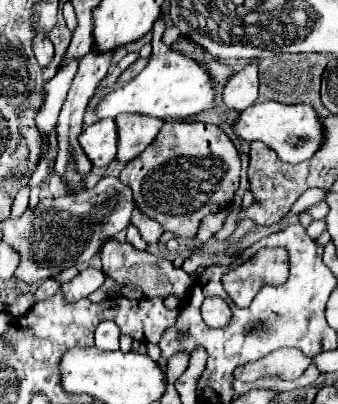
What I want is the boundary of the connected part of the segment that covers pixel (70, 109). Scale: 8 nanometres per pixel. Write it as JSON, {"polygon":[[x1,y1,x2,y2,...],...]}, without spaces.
{"polygon":[[92,46,92,50,80,60,78,74,76,74,76,78,74,78,74,82,72,82,72,88,70,88,70,92,68,92,68,98,66,98,66,102,64,102,64,106,62,106,60,116,58,116,58,144,60,144,60,150,58,150,58,158,56,158,54,170,56,170,56,174,60,174,60,176,64,176,66,164,68,164,68,160,70,160,70,154,68,154,70,148,72,148,74,154,76,154,76,168,78,168,78,172,82,174,82,178,92,170,92,162,88,162,88,158,82,154,82,148,80,148,80,144,78,144,76,138,78,138,78,134,80,134,80,130,82,130,82,118,84,118,86,106,88,106,90,98,94,96,94,90,96,90,98,82,106,76,106,72,108,72,108,68,110,68,110,64,112,64,112,56,114,56,114,50,110,50,110,52,96,52,94,46]]}

